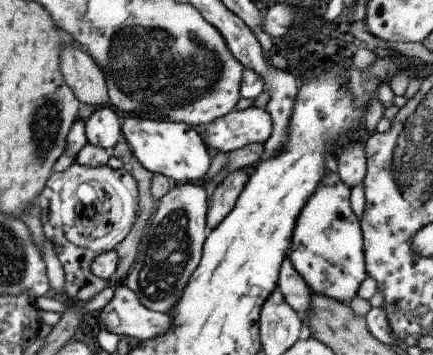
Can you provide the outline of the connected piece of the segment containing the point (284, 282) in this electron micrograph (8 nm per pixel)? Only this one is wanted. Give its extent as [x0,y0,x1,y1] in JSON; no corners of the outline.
[278,252,311,318]

